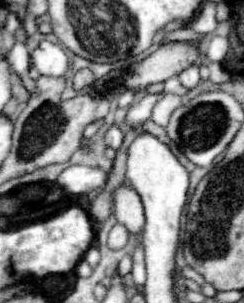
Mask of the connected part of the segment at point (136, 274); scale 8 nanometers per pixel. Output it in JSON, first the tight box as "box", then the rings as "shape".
{"box":[132,247,146,287],"shape":[[[138,247],[136,253],[134,253],[132,279],[134,279],[136,287],[144,287],[144,283],[146,283],[146,267],[144,267],[144,251],[142,251],[142,247]]]}

